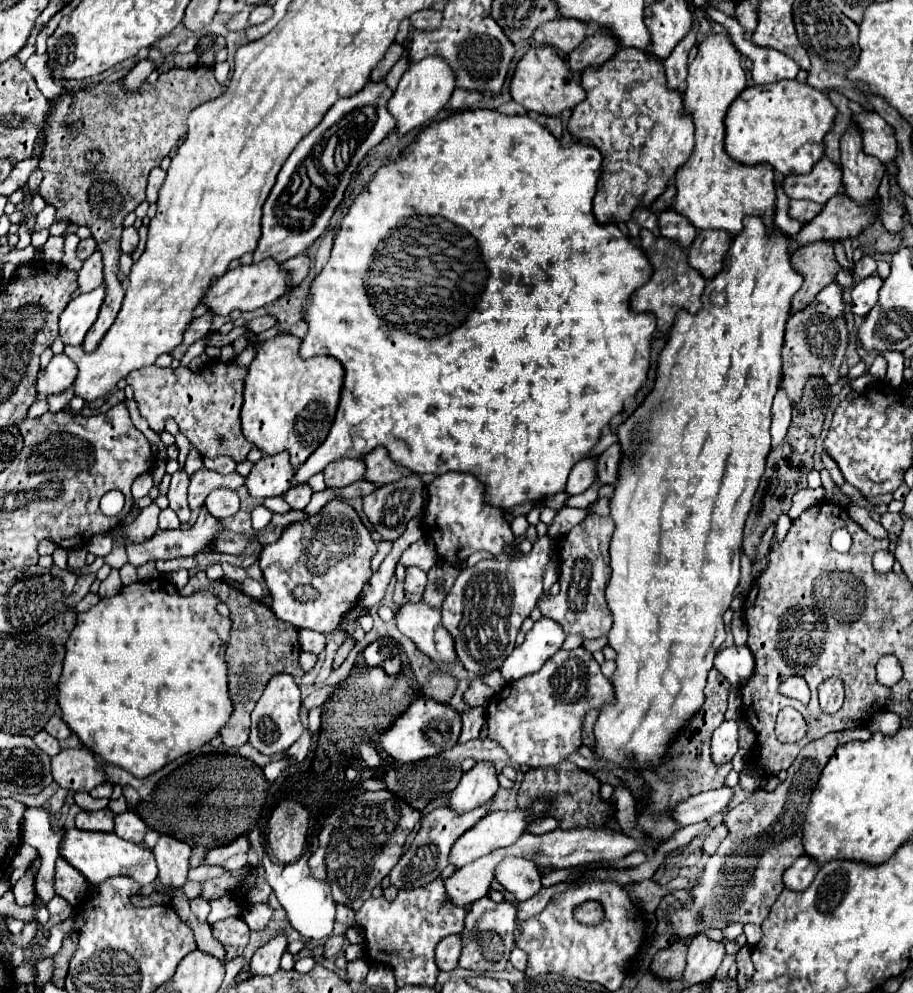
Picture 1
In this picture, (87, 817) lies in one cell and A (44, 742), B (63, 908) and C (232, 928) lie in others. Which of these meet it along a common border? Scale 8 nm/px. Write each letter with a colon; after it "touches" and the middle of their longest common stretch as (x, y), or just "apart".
A: apart
B: apart
C: apart

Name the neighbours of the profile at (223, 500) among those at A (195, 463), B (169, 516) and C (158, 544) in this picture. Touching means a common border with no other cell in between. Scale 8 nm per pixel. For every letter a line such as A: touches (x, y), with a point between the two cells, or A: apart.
A: apart
B: apart
C: touches (211, 513)

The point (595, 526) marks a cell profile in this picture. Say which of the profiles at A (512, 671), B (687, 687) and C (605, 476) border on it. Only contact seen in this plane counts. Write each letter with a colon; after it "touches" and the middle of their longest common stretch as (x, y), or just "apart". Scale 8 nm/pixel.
A: touches (556, 622)
B: touches (609, 575)
C: apart

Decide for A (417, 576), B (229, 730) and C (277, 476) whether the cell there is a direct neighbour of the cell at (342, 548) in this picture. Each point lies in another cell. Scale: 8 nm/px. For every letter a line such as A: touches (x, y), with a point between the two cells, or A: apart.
A: apart
B: touches (283, 620)
C: apart

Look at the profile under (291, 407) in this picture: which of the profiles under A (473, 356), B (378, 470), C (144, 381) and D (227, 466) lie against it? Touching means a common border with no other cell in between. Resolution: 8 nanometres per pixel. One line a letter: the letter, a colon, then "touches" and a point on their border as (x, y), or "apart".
A: touches (339, 393)
B: apart
C: touches (240, 411)
D: apart

